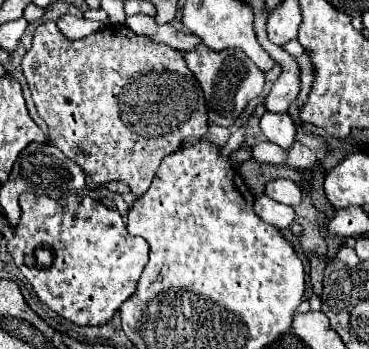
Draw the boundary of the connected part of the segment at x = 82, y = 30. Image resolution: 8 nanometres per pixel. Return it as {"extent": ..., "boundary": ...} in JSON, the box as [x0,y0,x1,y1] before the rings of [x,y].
{"extent":[57,16,105,40],"boundary":[[[61,16],[57,20],[57,28],[63,32],[63,36],[67,36],[69,40],[77,40],[77,38],[85,38],[97,30],[101,30],[105,24],[101,22],[93,22],[93,20],[85,20],[85,18],[75,18],[75,16]]]}

